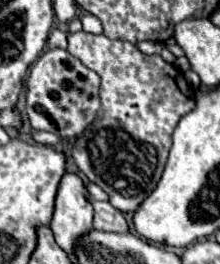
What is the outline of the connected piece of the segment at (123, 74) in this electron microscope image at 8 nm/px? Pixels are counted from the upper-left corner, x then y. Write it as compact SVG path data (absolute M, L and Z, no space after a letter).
M87 31L69 33L67 39L67 51L101 77L99 115L95 117L91 127L87 127L77 137L71 149L73 161L91 183L97 183L109 195L113 207L117 207L119 211L135 211L159 183L167 161L167 153L171 149L173 129L177 127L179 119L195 107L195 91L189 87L189 83L175 65L165 63L159 55L141 53L129 41L113 41L105 35L93 35Z

